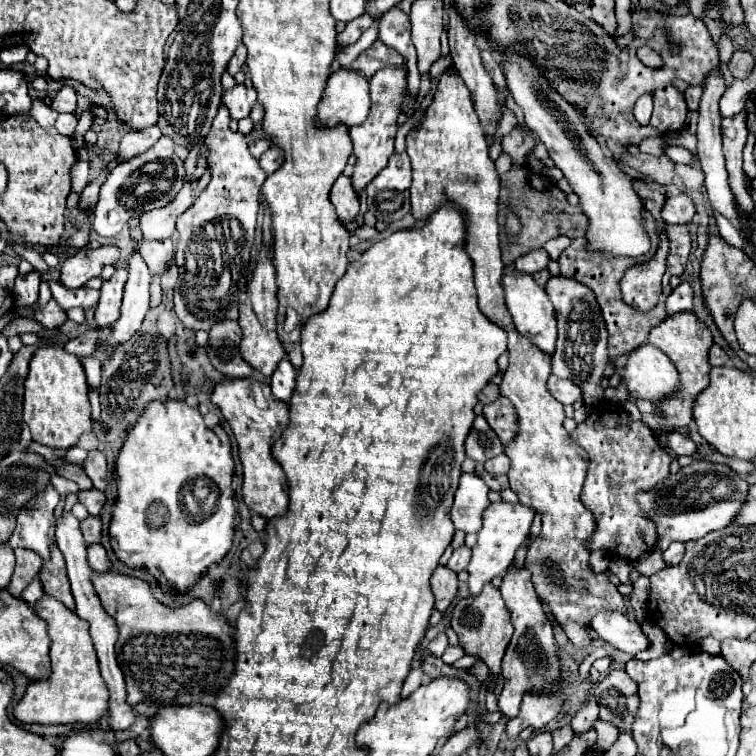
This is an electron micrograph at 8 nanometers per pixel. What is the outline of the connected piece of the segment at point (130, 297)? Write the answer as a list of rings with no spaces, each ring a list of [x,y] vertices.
[[[133,255],[129,259],[129,279],[125,283],[121,317],[111,325],[111,337],[105,341],[107,353],[113,353],[119,345],[127,343],[133,335],[141,331],[141,323],[145,313],[149,311],[149,285],[151,271],[143,263],[141,255]]]

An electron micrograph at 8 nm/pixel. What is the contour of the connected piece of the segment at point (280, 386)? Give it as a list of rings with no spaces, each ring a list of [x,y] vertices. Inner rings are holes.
[[[287,357],[279,363],[269,385],[271,385],[271,391],[277,399],[283,399],[283,403],[289,403],[293,389],[295,389],[295,369]]]

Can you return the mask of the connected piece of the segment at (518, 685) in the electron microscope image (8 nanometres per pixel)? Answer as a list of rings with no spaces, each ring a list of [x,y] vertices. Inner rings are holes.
[[[511,567],[503,575],[503,583],[499,587],[501,597],[511,611],[511,623],[515,627],[515,633],[511,637],[511,643],[507,645],[503,663],[501,663],[501,677],[503,677],[503,689],[499,693],[499,709],[507,717],[515,717],[519,713],[521,697],[529,689],[543,689],[553,687],[559,681],[561,675],[561,659],[555,649],[555,637],[553,627],[543,611],[543,603],[533,587],[531,571],[525,567]]]

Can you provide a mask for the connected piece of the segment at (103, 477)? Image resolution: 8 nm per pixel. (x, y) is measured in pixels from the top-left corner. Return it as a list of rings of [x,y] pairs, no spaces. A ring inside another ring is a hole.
[[[89,451],[87,459],[83,461],[83,469],[87,477],[93,481],[93,487],[103,491],[107,487],[107,463],[101,451]]]

